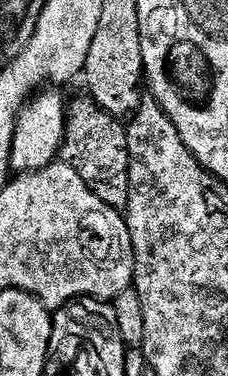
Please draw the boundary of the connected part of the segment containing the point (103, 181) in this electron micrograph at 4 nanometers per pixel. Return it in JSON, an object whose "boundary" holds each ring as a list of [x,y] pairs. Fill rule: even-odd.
{"boundary":[[[83,98],[72,101],[68,104],[60,160],[61,163],[72,166],[72,170],[84,178],[96,198],[113,208],[125,209],[130,193],[130,159],[126,124],[119,117],[105,112],[95,100]]]}

